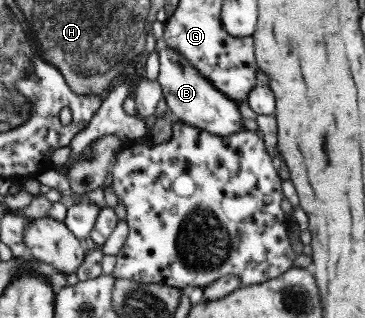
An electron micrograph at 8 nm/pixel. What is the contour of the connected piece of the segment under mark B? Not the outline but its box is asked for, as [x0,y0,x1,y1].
[157,44,243,136]

